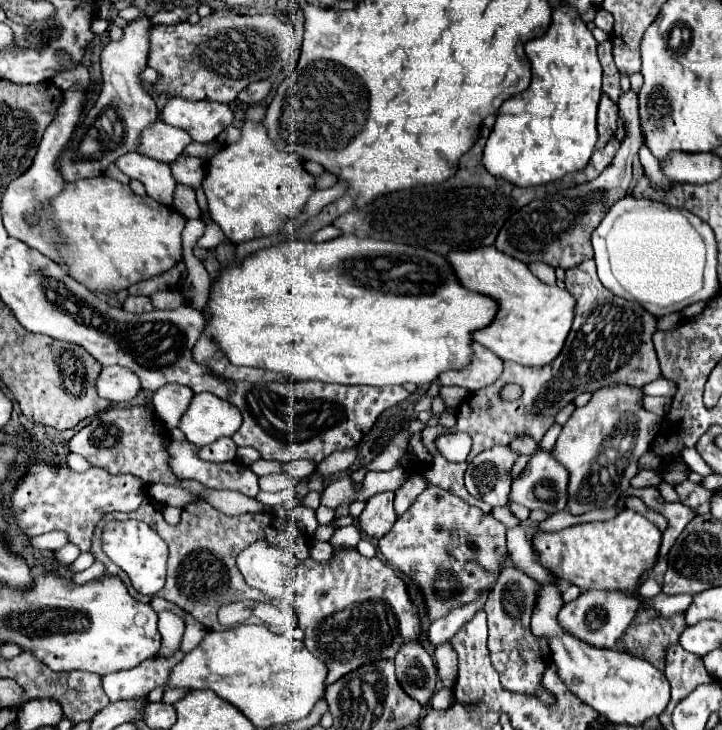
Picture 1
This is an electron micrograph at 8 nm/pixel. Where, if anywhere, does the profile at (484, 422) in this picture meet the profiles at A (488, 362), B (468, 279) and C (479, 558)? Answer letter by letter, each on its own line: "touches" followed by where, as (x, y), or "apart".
A: touches (493, 382)
B: touches (564, 339)
C: touches (460, 497)

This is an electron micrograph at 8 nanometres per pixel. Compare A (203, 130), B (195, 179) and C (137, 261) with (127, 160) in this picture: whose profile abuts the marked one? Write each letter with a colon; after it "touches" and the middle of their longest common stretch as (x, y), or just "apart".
A: apart
B: touches (171, 173)
C: touches (158, 201)

